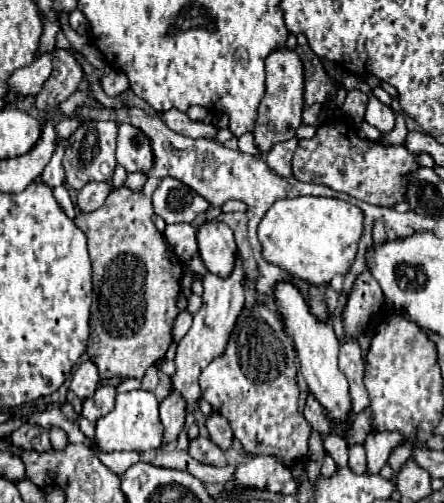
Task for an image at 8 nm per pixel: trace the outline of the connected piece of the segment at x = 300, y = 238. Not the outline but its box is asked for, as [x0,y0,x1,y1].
[259,196,363,284]

